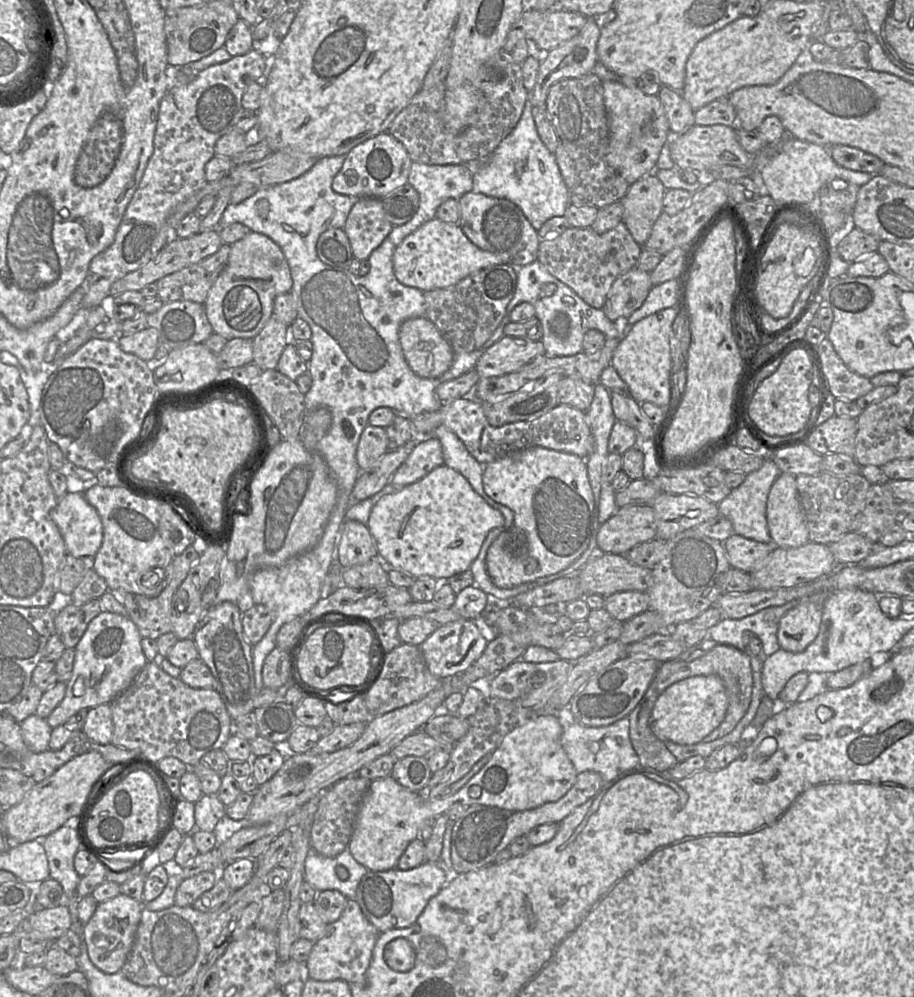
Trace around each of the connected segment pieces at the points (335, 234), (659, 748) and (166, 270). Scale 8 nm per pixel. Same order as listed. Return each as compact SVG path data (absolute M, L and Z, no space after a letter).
M329 228L318 238L316 250L322 262L333 267L348 268L354 256L344 229Z
M648 687L640 702L627 716L630 723L629 737L639 758L638 768L667 772L678 761L649 726L649 718L659 695L654 687Z
M218 229L198 233L186 239L174 239L146 265L115 281L110 288L110 297L115 297L125 291L141 291L147 285L157 282L172 273L196 264L201 260L215 254L222 244L223 242L220 238Z

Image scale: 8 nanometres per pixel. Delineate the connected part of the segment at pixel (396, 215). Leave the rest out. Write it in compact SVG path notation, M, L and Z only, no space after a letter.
M409 183L382 198L386 218L393 226L410 221L419 207L420 196Z

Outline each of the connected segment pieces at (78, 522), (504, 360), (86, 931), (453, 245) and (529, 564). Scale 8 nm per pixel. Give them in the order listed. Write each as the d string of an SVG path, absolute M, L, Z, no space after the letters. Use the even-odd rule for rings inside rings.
M67 492L58 499L50 516L62 535L68 554L74 557L96 555L103 541L103 525L84 493Z
M503 335L482 354L475 370L480 378L498 377L519 370L536 356L544 354L541 340Z
M119 894L99 903L89 922L83 926L83 939L89 958L102 972L114 974L121 971L134 945L143 905L144 902Z
M437 217L406 236L393 253L394 274L398 281L422 292L450 287L470 274L496 264L503 264L502 259L473 244L459 223L447 223Z
M540 446L526 447L484 465L484 492L512 510L512 525L488 548L485 567L491 582L510 589L567 568L588 548L599 525L586 459Z

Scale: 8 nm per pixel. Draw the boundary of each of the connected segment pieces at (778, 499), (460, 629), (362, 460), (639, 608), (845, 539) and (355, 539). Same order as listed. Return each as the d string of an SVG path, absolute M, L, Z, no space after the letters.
M782 472L774 481L768 495L766 518L776 547L798 548L810 541L794 475Z
M459 619L439 625L419 647L429 671L434 676L444 680L464 672L481 656L488 641L489 635L478 621Z
M368 424L357 446L356 459L360 470L373 466L388 451L388 437L384 427Z
M617 592L604 598L603 608L614 620L625 622L649 609L649 597L646 592Z
M851 531L828 546L838 566L858 564L874 550L872 541Z
M344 520L337 547L337 565L342 568L364 564L378 554L368 526L355 520Z

